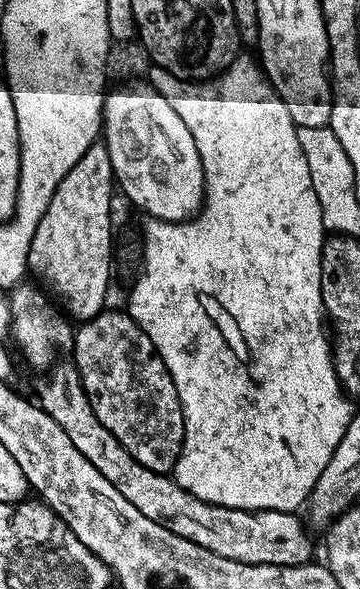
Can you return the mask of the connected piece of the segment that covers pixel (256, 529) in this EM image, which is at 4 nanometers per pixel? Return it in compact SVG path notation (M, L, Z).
M72 361L56 363L51 376L41 390L41 409L67 432L71 444L151 520L163 524L171 532L215 552L227 556L227 560L239 560L243 564L279 564L280 566L303 566L313 554L313 542L306 523L297 519L296 513L287 510L236 510L223 508L191 496L169 474L156 474L136 462L115 438L99 422L92 410L88 394L80 380L80 374Z

